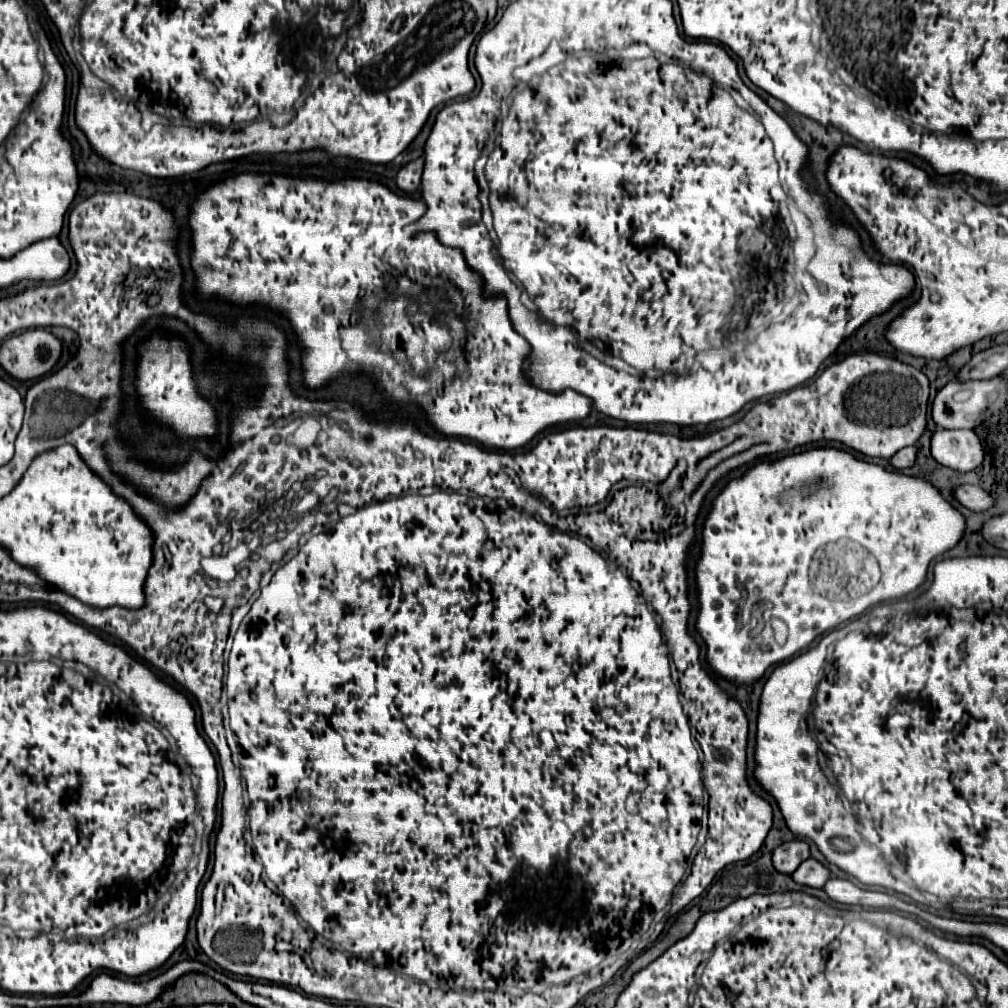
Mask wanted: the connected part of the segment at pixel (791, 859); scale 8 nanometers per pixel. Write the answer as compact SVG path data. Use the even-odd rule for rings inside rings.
M792 840L774 848L772 864L778 872L792 874L800 866L800 862L804 862L808 856L810 856L808 844L804 840Z

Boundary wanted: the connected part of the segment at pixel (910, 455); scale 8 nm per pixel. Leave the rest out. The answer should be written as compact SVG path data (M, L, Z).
M910 446L910 448L900 450L900 452L890 460L890 464L892 464L896 470L904 470L904 468L910 468L910 466L914 464L914 460L916 460L916 448Z

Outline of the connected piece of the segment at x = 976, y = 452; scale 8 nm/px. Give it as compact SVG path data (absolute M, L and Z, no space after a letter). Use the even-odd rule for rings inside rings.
M938 428L932 436L932 456L950 470L970 472L982 464L984 450L974 430Z

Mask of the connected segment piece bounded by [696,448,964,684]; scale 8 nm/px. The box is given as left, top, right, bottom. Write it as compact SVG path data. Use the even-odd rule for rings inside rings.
M812 448L776 462L760 462L742 478L732 480L722 490L722 494L714 500L710 516L704 524L702 558L696 566L696 580L700 592L700 614L696 628L708 646L706 658L710 666L714 668L714 672L732 680L734 684L756 682L770 664L784 662L788 656L806 650L820 634L838 628L852 616L860 616L874 604L880 604L884 600L896 600L914 592L926 580L930 560L954 548L962 534L964 516L954 510L954 506L946 502L932 484L918 478L908 478L898 472L886 472L882 466L856 460L844 450ZM840 538L848 538L862 544L878 560L882 578L864 596L828 600L812 592L808 580L808 566L818 548ZM766 616L776 616L788 626L788 640L784 646L774 640L774 630L770 626L770 648L766 648Z

